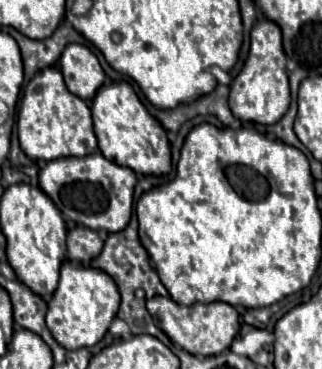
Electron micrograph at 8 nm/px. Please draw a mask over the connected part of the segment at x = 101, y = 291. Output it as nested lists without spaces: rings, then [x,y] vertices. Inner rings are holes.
[[[65,262],[61,268],[59,288],[49,300],[47,328],[65,350],[91,348],[105,336],[111,320],[119,310],[119,300],[119,290],[111,276],[85,266],[73,268],[69,262]]]

